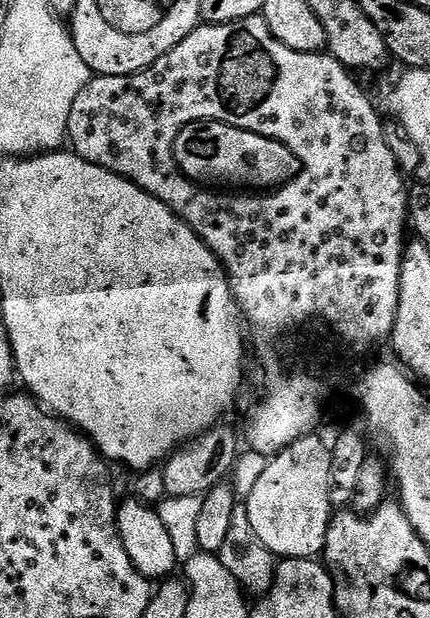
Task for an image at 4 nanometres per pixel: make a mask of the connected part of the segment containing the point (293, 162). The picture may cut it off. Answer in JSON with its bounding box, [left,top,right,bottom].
[174,121,301,191]

